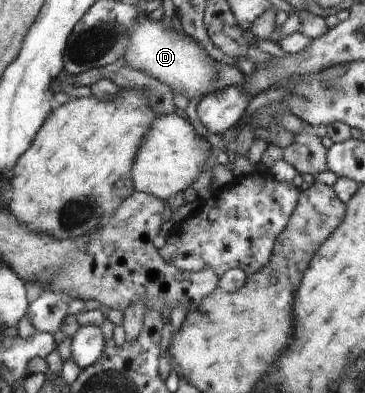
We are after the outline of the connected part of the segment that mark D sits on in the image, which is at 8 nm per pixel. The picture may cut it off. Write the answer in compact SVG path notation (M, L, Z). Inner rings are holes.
M145 16L145 19L133 30L131 33L131 45L125 50L125 54L121 57L119 62L128 61L130 67L138 68L152 75L165 85L170 85L171 89L181 90L186 92L187 98L205 97L218 89L215 88L215 74L216 69L213 65L216 61L211 59L207 52L187 35L180 36L176 32L170 32L163 26L162 20L154 22Z

